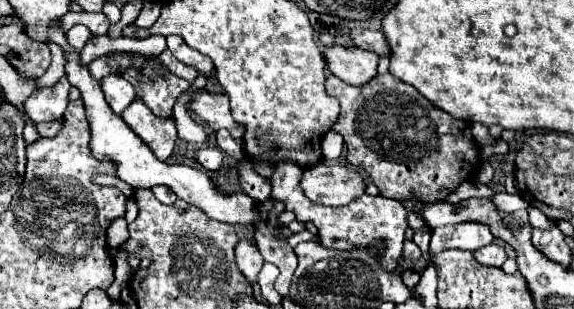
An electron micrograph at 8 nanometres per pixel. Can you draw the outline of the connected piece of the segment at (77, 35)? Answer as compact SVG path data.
M75 25L75 27L71 27L71 29L67 31L69 45L75 47L77 51L83 49L83 45L85 45L85 41L87 41L89 37L91 37L91 31L89 31L85 25Z

